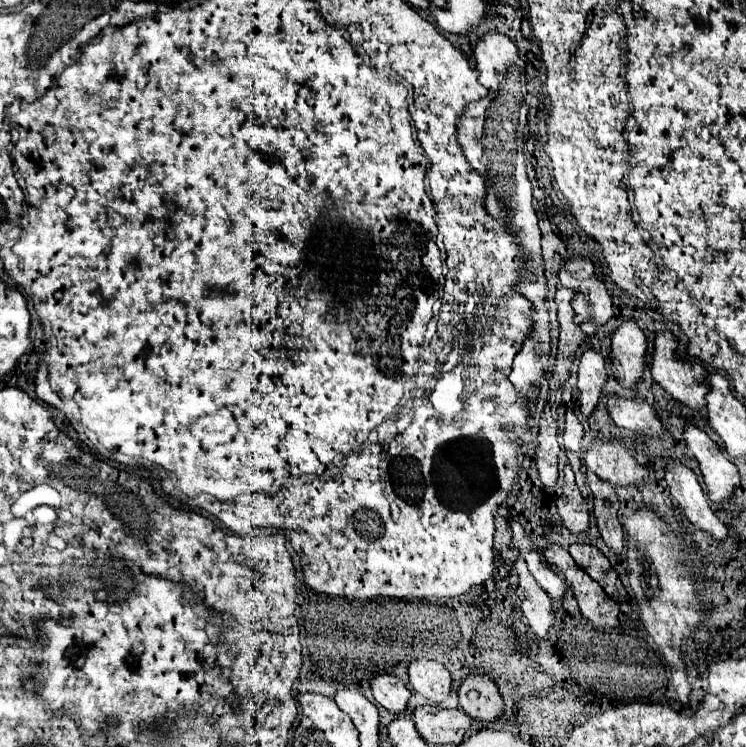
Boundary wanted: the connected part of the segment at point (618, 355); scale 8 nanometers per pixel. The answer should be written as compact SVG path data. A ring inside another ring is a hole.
M634 320L624 322L612 336L612 374L628 388L642 380L646 368L646 336Z

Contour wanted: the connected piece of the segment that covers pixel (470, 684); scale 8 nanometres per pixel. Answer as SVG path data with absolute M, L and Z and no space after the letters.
M468 676L458 690L458 698L464 712L484 722L494 722L504 712L504 700L498 686L488 676Z

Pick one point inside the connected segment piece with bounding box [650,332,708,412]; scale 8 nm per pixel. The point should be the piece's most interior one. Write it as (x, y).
(684, 381)

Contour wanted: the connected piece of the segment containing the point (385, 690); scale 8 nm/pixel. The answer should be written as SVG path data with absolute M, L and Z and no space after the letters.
M388 674L376 676L372 680L372 694L374 700L392 714L402 714L410 698L410 690L406 688L406 684L400 678Z

